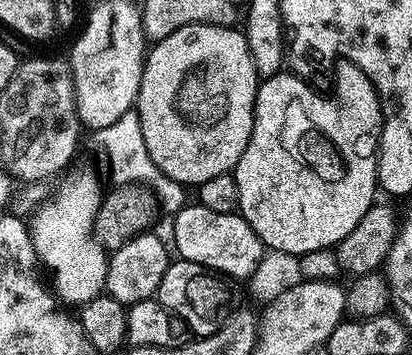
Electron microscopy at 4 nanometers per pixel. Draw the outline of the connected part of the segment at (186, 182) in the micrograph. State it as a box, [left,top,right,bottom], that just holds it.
[136,24,260,186]

